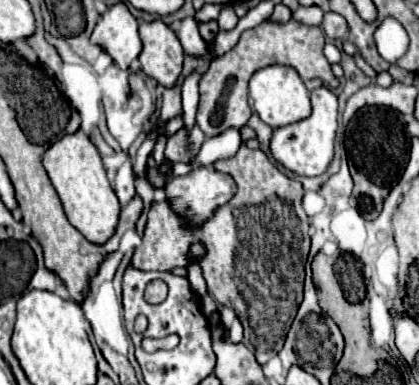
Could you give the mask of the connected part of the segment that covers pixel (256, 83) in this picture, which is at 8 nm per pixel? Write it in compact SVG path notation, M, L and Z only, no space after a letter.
M265 66L253 74L249 80L249 96L255 100L255 112L261 116L265 124L271 128L287 126L293 122L299 122L311 114L311 104L309 104L309 92L291 66Z

